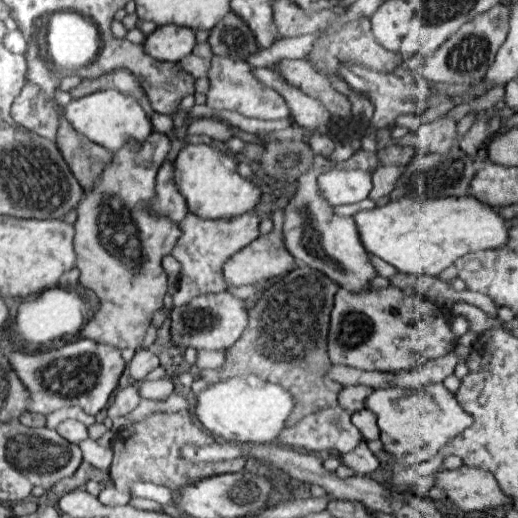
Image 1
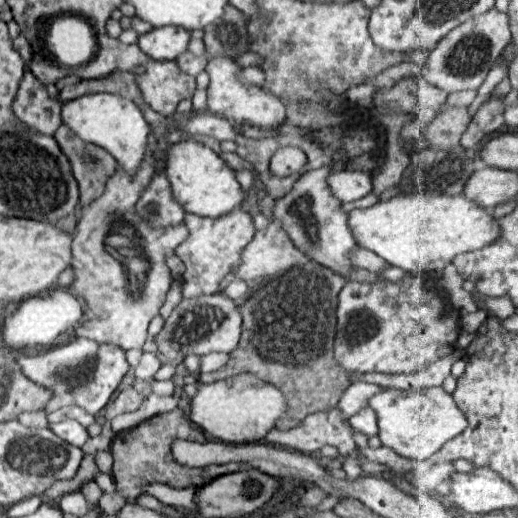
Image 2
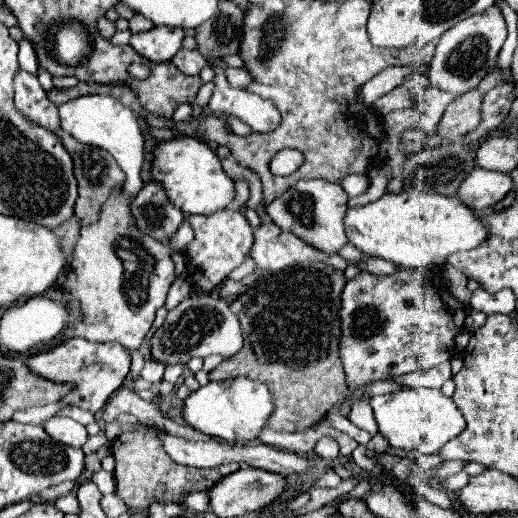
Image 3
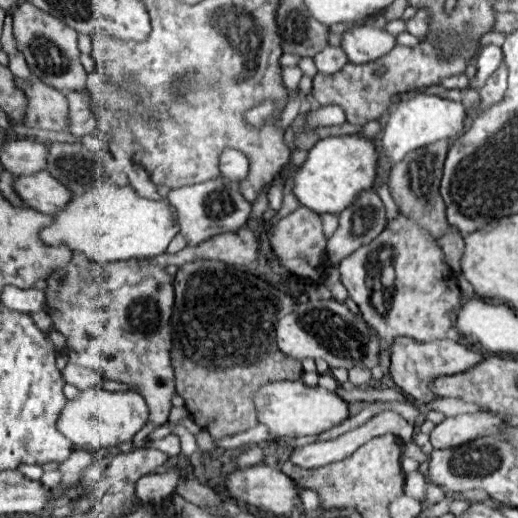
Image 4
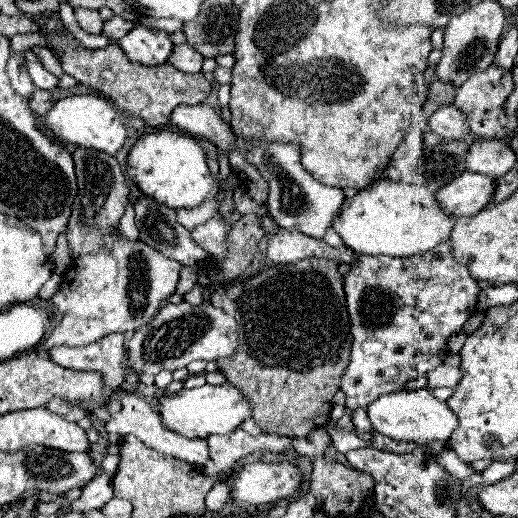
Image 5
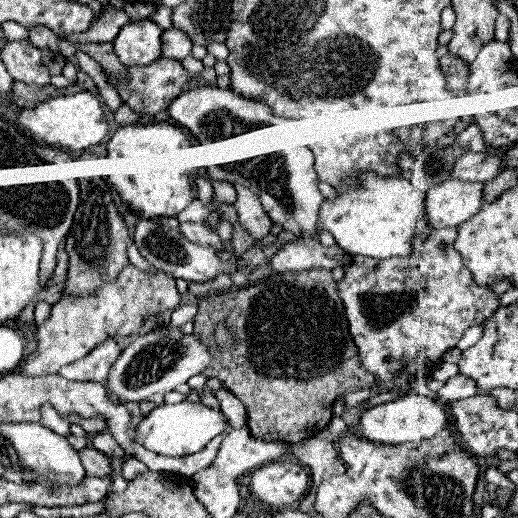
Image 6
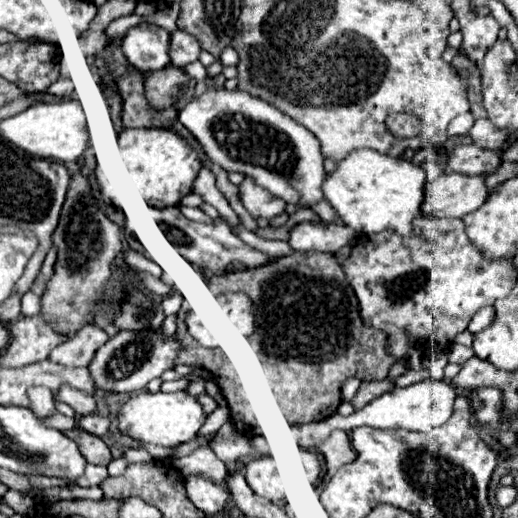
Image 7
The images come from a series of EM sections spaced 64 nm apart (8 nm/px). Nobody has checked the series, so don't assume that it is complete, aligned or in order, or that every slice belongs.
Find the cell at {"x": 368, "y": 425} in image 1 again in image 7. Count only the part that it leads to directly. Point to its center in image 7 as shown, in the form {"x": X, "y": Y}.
{"x": 426, "y": 287}

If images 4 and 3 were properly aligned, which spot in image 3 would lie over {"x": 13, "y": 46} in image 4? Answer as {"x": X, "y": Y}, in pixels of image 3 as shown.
{"x": 504, "y": 46}

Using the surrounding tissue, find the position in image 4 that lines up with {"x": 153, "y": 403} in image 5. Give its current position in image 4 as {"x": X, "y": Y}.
{"x": 364, "y": 403}

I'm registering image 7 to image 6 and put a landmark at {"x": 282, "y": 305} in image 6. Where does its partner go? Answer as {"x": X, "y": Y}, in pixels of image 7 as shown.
{"x": 292, "y": 288}

